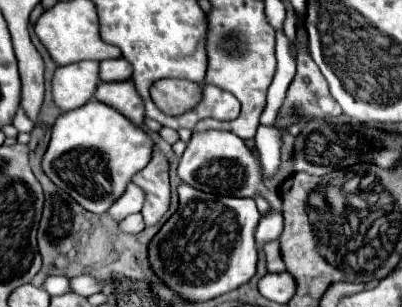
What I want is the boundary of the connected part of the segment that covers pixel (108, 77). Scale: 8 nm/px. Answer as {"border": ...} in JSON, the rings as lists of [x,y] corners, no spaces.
{"border":[[[122,57],[100,63],[100,81],[102,83],[120,83],[120,81],[128,81],[130,77],[132,77],[132,67]]]}

